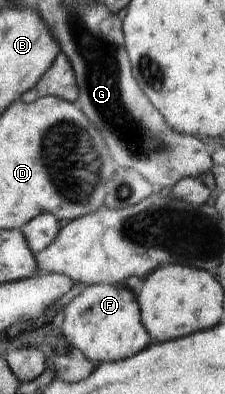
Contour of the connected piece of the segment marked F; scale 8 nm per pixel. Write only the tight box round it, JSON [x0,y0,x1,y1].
[62,284,150,366]

